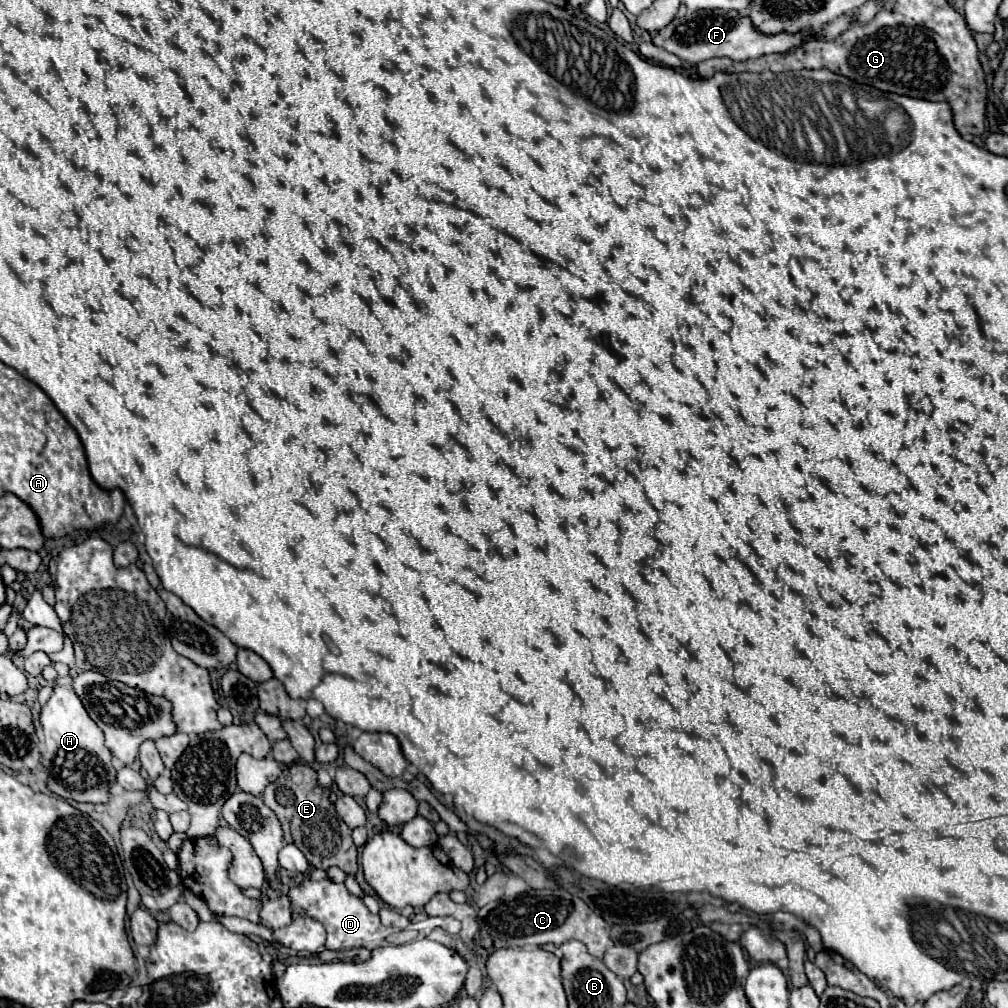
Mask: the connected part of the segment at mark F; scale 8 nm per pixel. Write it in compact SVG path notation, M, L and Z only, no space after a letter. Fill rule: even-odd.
M686 11L684 15L672 19L652 37L656 47L666 49L668 53L680 57L688 63L700 63L714 57L728 57L732 61L746 61L752 57L762 57L770 53L784 53L804 41L802 35L760 35L760 31L752 31L752 23L744 19L738 11Z

